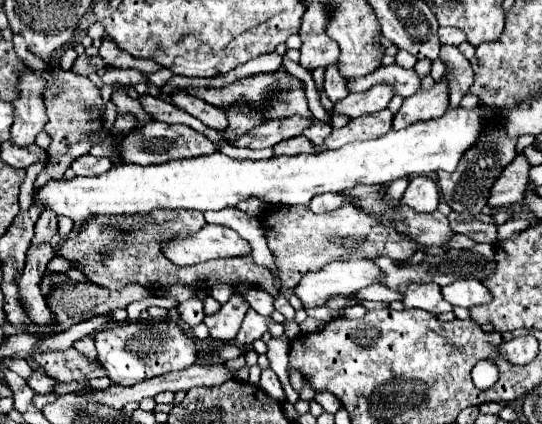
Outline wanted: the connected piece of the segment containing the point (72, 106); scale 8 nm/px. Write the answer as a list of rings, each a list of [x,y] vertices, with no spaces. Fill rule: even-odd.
[[[56,69],[52,75],[50,73],[38,73],[38,75],[42,75],[48,81],[44,103],[50,121],[46,123],[44,129],[52,137],[52,143],[48,147],[48,163],[34,181],[36,191],[38,187],[44,187],[50,179],[62,179],[64,171],[70,167],[70,163],[76,157],[88,155],[92,147],[92,135],[96,135],[102,127],[102,113],[92,113],[92,111],[104,111],[100,89],[88,77],[80,77],[62,69]]]

